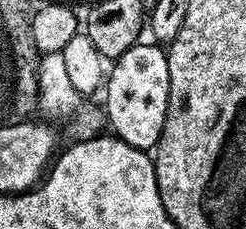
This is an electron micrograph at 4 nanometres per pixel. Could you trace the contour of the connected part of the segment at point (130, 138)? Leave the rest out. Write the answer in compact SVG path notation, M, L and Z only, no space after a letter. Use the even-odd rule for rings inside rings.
M138 44L132 46L127 52L123 52L123 56L112 63L107 74L107 81L103 86L103 95L105 94L104 117L109 126L113 125L112 133L127 144L146 152L152 151L161 138L169 103L169 55L160 45L152 45Z

